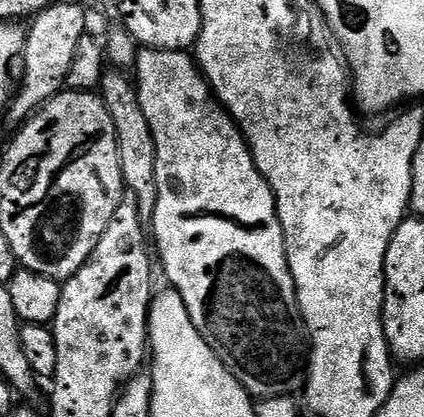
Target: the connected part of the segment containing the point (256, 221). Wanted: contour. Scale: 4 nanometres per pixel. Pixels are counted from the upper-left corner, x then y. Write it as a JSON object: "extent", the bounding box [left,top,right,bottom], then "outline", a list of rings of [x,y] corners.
{"extent":[136,48,308,398],"outline":[[[142,48],[137,53],[137,70],[136,87],[140,110],[144,110],[144,118],[148,118],[148,126],[156,142],[156,210],[152,221],[152,227],[154,227],[154,232],[152,228],[152,244],[156,249],[157,259],[158,256],[162,259],[162,268],[166,271],[167,278],[170,279],[169,287],[178,292],[180,298],[184,298],[184,306],[192,318],[192,326],[200,330],[204,342],[212,346],[216,358],[224,362],[226,369],[245,386],[251,397],[276,398],[301,393],[308,371],[308,348],[304,343],[308,333],[306,324],[302,320],[296,286],[288,266],[286,239],[278,217],[278,199],[275,198],[274,191],[260,174],[254,155],[250,153],[250,145],[247,144],[246,137],[242,134],[242,129],[238,127],[238,123],[232,119],[230,113],[219,104],[217,96],[212,94],[212,89],[206,83],[201,68],[198,67],[195,57],[189,51],[173,52],[159,48]]]}

